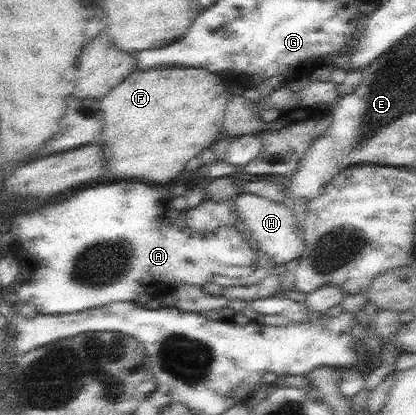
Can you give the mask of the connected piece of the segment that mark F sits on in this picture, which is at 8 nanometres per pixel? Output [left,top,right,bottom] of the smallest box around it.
[92,65,233,185]

